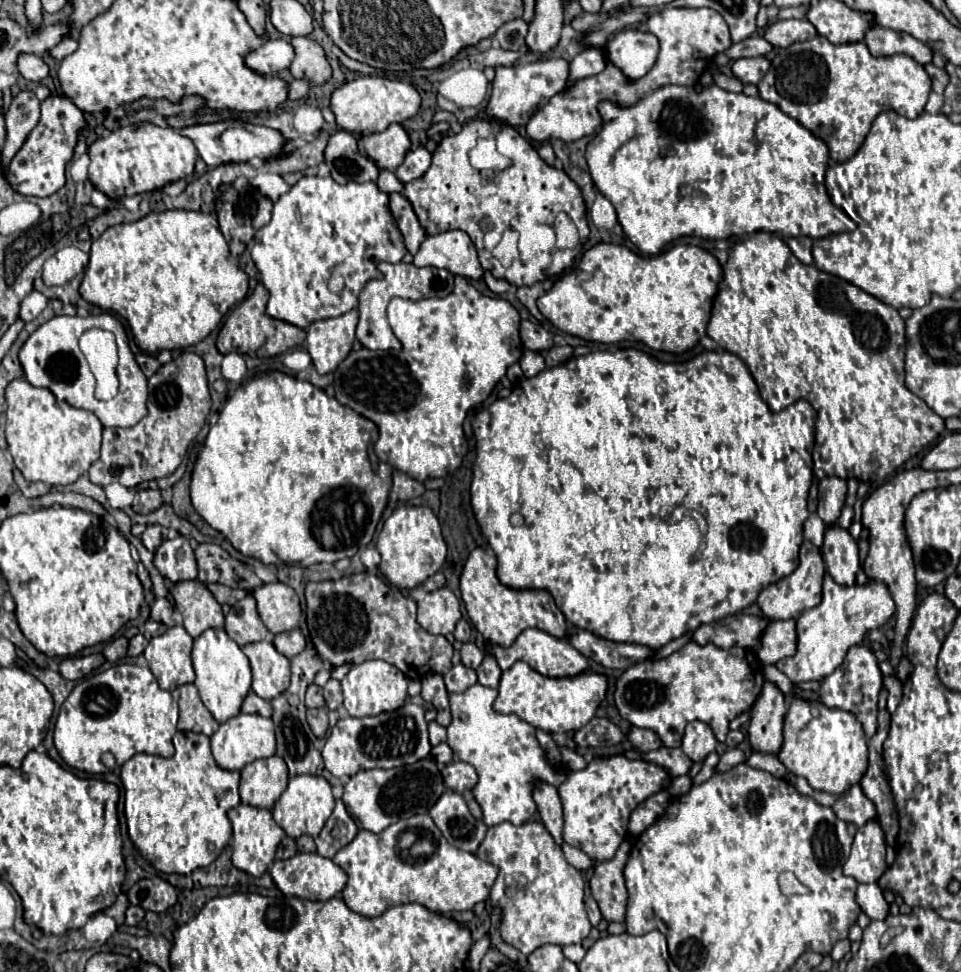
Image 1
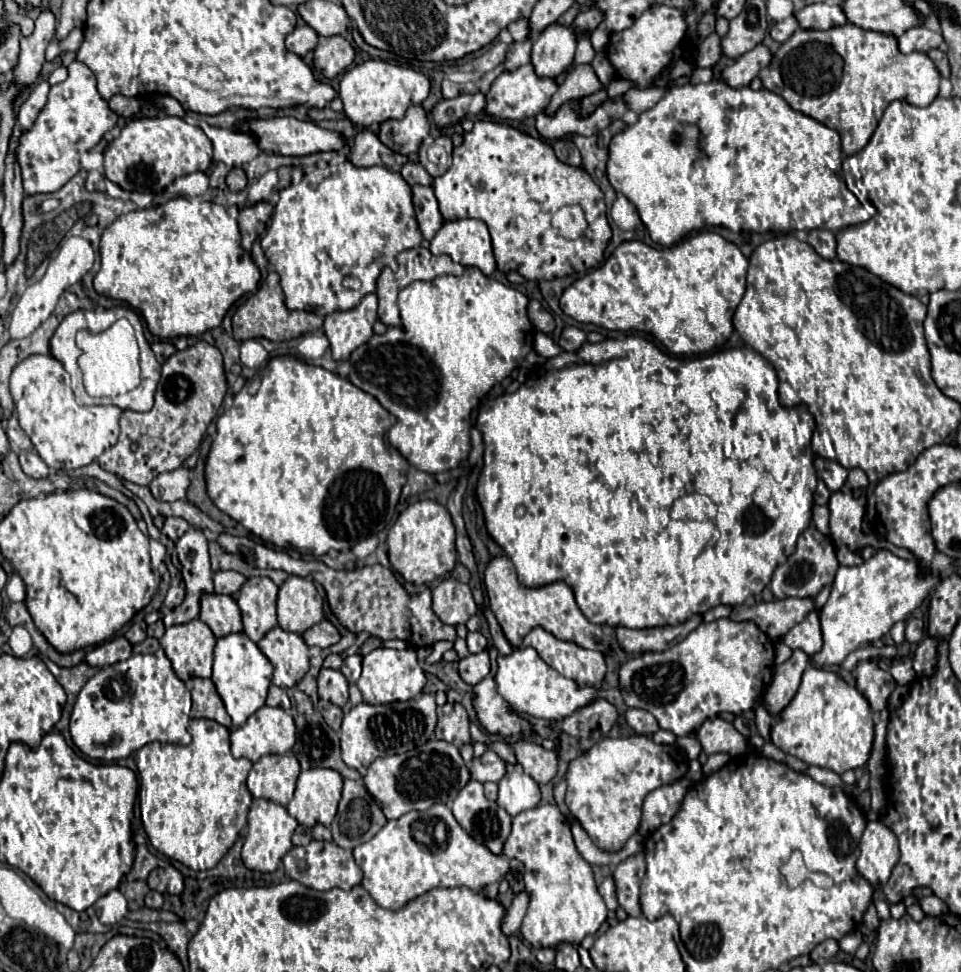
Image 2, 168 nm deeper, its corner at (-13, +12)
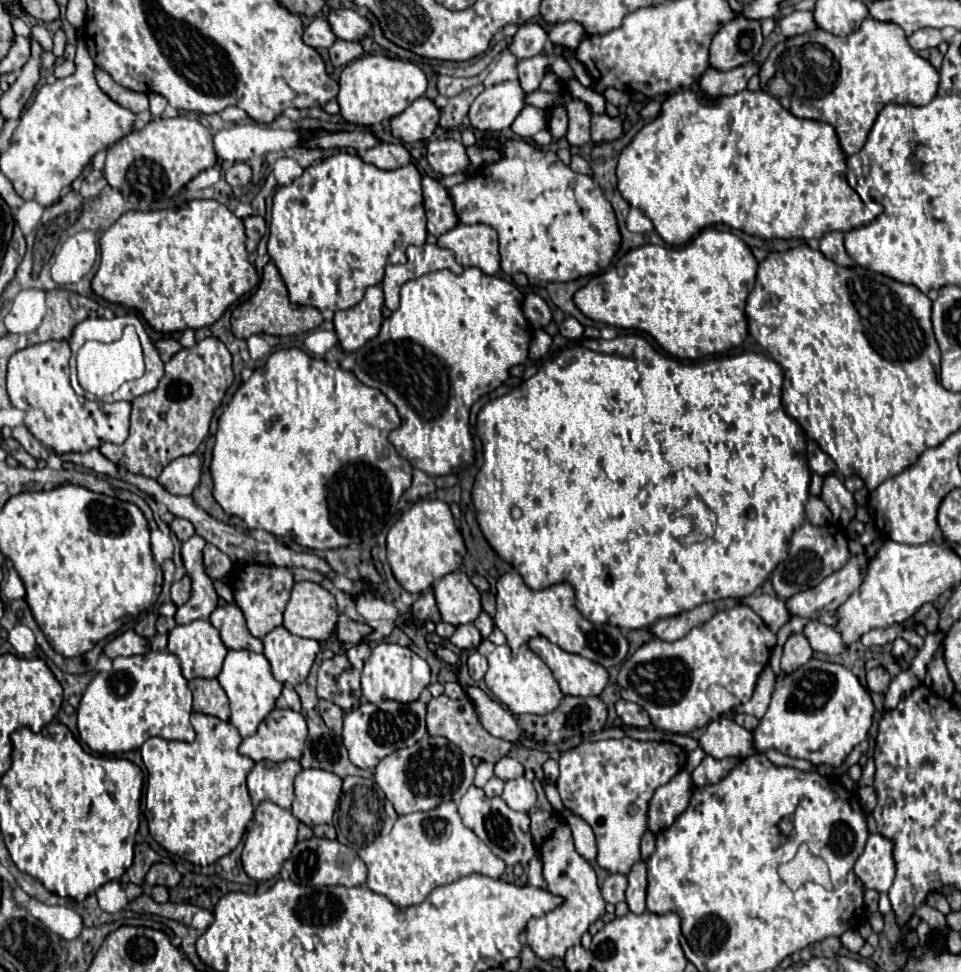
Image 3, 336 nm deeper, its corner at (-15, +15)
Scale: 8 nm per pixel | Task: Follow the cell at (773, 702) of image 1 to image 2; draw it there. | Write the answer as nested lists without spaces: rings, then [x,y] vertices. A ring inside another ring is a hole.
[[[794,649],[788,661],[774,667],[772,681],[764,693],[764,701],[772,715],[778,715],[782,707],[786,707],[786,703],[790,703],[790,699],[796,695],[800,677],[808,665],[810,657],[802,649]]]

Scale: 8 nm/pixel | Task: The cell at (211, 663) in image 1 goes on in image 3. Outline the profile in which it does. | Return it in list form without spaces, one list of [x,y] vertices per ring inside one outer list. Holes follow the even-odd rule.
[[[228,650],[222,672],[218,674],[218,682],[230,700],[230,708],[232,708],[230,722],[238,728],[242,738],[252,736],[256,732],[258,724],[274,708],[274,702],[282,690],[282,684],[272,676],[272,668],[266,656],[250,650]]]

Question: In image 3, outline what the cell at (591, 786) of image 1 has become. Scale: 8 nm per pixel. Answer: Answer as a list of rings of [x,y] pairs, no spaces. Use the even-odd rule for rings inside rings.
[[[632,738],[582,742],[560,756],[560,778],[556,782],[556,788],[564,806],[592,826],[598,842],[596,862],[600,868],[626,874],[632,864],[640,860],[640,838],[646,832],[648,802],[658,786],[670,782],[680,770],[684,770],[686,760],[686,750],[672,742],[638,742]]]

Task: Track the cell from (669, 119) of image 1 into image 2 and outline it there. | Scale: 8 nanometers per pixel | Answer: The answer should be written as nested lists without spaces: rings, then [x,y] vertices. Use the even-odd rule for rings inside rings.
[[[722,79],[700,83],[700,85],[682,85],[672,87],[652,109],[644,111],[638,117],[638,123],[630,125],[626,131],[618,133],[610,143],[610,159],[608,159],[608,179],[612,187],[622,193],[640,213],[640,219],[648,227],[648,233],[652,241],[658,245],[670,247],[678,243],[693,231],[698,232],[707,226],[725,227],[730,231],[754,231],[754,233],[766,233],[766,231],[812,231],[812,229],[828,229],[828,231],[840,231],[850,225],[858,225],[870,219],[868,211],[860,205],[860,201],[848,191],[844,179],[842,179],[842,147],[840,147],[840,135],[838,131],[802,115],[800,111],[794,111],[780,95],[774,95],[772,91],[760,89],[752,91],[750,87],[744,89],[732,89],[730,85],[722,83]]]

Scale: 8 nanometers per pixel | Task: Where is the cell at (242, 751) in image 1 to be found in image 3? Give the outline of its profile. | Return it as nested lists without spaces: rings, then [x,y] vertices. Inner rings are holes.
[[[274,708],[258,726],[258,730],[244,738],[238,752],[250,756],[254,762],[272,760],[282,762],[288,758],[300,760],[308,730],[300,712]]]

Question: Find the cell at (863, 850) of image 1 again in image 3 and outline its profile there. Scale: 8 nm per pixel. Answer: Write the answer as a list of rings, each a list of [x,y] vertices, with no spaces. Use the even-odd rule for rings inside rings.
[[[874,832],[868,836],[862,856],[854,864],[856,876],[866,888],[888,892],[894,882],[894,844],[886,836]]]

